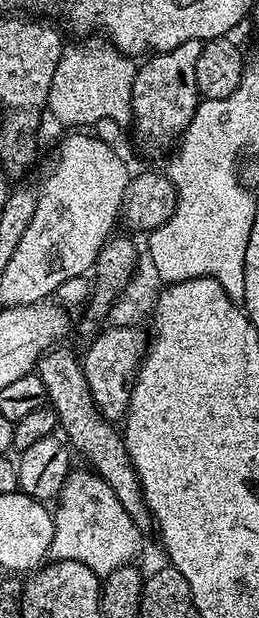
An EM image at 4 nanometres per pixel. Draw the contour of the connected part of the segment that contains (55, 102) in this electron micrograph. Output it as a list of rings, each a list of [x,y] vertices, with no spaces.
[[[99,40],[90,42],[85,49],[69,48],[56,68],[50,94],[50,113],[52,109],[58,120],[72,125],[68,127],[92,127],[88,125],[103,117],[120,125],[132,121],[134,65],[111,41]]]

